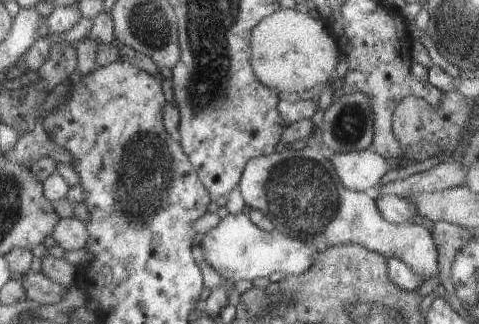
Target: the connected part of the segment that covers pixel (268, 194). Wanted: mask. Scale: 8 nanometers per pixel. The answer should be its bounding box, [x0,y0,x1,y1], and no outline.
[238,140,439,283]

